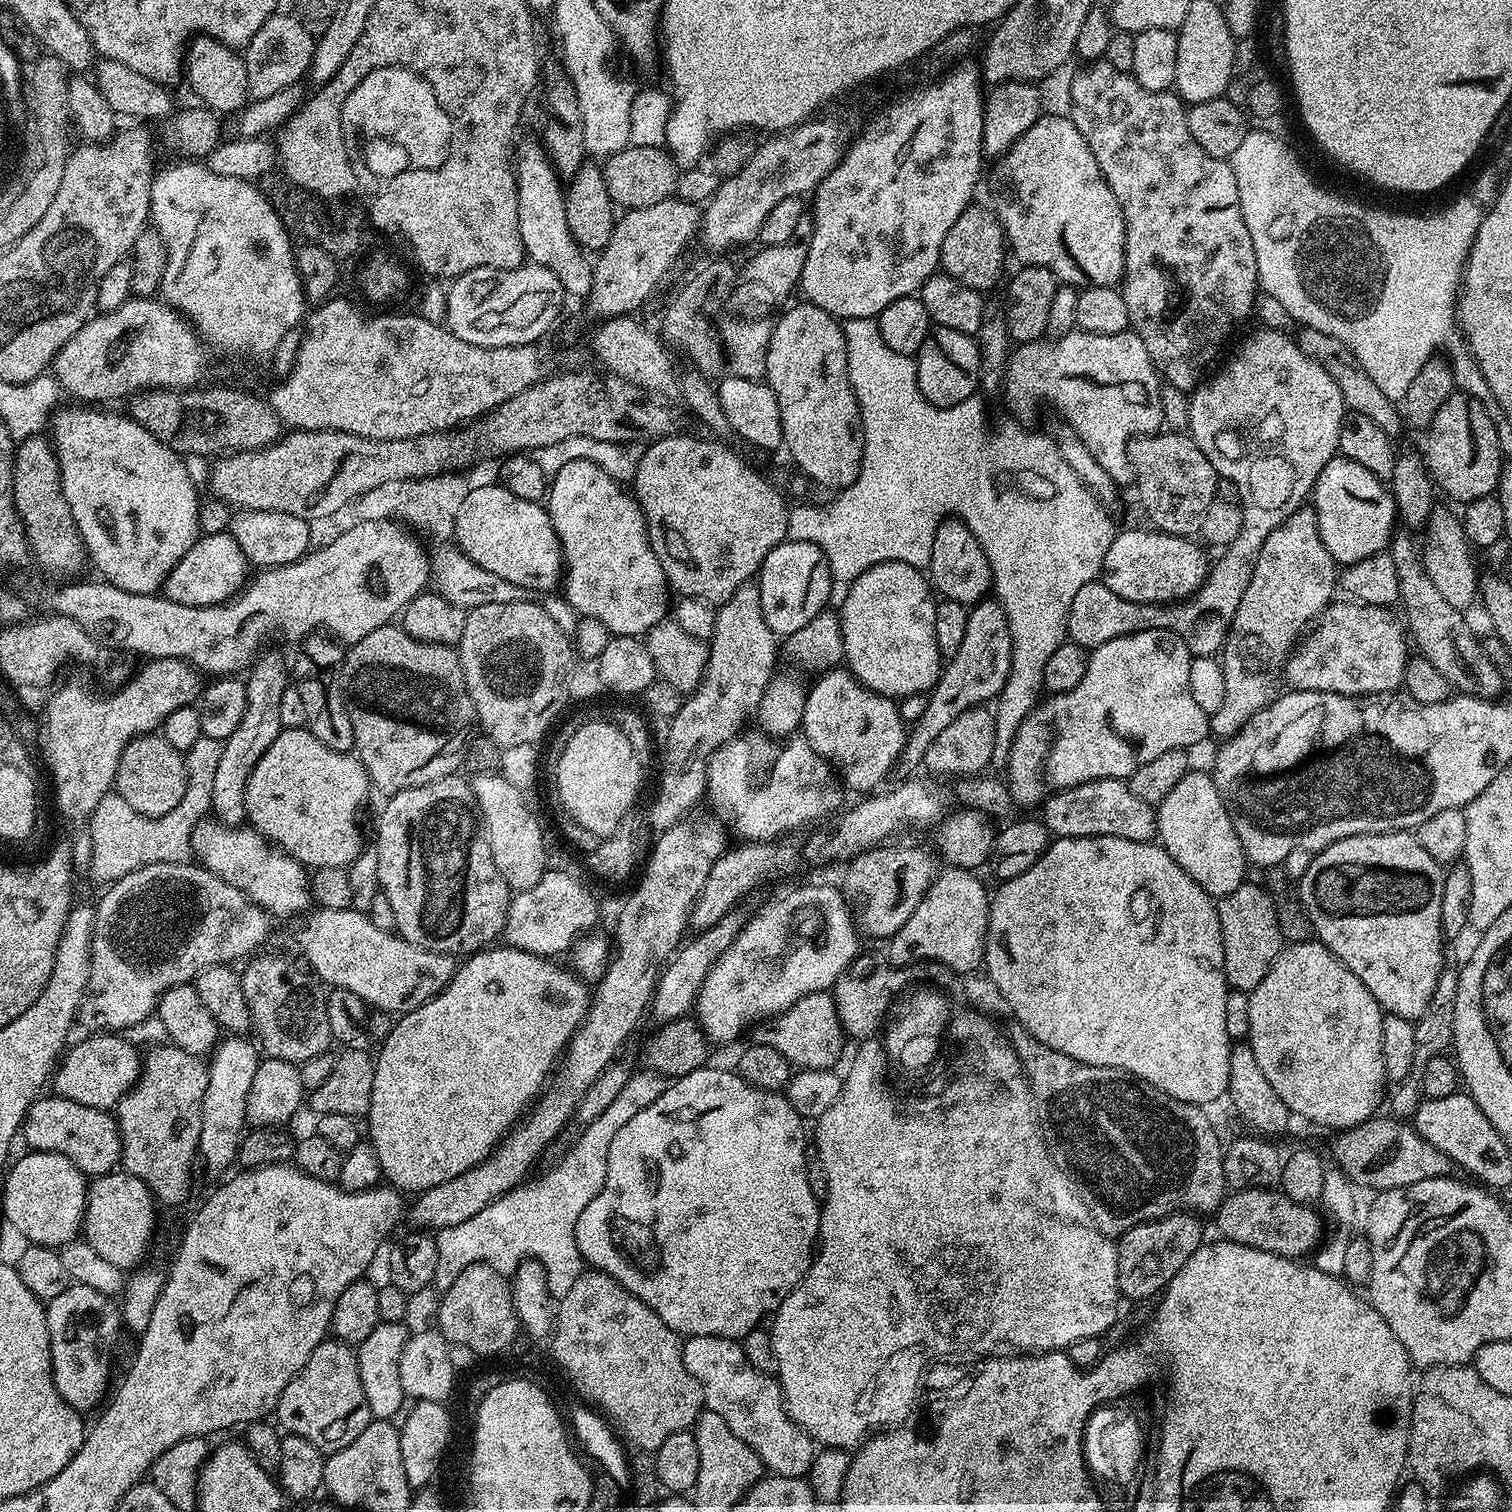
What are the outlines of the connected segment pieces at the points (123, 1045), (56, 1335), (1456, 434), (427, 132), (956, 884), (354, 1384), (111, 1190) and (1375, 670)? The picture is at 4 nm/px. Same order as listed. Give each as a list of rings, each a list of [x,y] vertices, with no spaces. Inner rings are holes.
[[[96,1034],[92,1041],[80,1040],[73,1043],[61,1055],[51,1077],[53,1093],[82,1106],[94,1106],[107,1112],[115,1109],[116,1103],[136,1085],[142,1067],[142,1052],[139,1052],[120,1034]]]
[[[69,1283],[58,1298],[47,1301],[52,1377],[58,1394],[77,1410],[101,1407],[100,1399],[107,1397],[108,1375],[112,1372],[112,1347],[122,1333],[122,1321],[117,1301],[80,1283]]]
[[[1453,390],[1450,398],[1442,402],[1442,410],[1434,416],[1426,436],[1428,449],[1423,449],[1422,455],[1428,466],[1428,474],[1439,491],[1441,488],[1450,499],[1460,500],[1461,505],[1495,493],[1502,453],[1498,430],[1490,414],[1486,414],[1483,402],[1466,392]]]
[[[379,68],[366,74],[342,106],[348,163],[372,180],[368,164],[376,164],[376,136],[380,140],[392,136],[392,140],[404,144],[404,152],[412,156],[412,164],[440,164],[444,160],[444,148],[448,148],[448,120],[444,120],[446,112],[436,108],[438,103],[432,100],[432,92],[420,84],[420,75],[408,68]]]
[[[945,867],[937,871],[932,885],[926,890],[918,910],[906,918],[906,926],[890,937],[888,952],[898,966],[913,961],[937,960],[958,973],[971,974],[984,963],[984,943],[988,937],[990,892],[984,889],[975,871]]]
[[[326,1338],[314,1346],[310,1358],[306,1358],[306,1366],[302,1366],[302,1370],[298,1370],[298,1374],[286,1382],[286,1390],[282,1390],[278,1398],[274,1416],[285,1433],[306,1438],[306,1442],[314,1442],[314,1446],[318,1446],[325,1454],[350,1446],[350,1442],[354,1442],[354,1438],[358,1438],[358,1434],[362,1434],[362,1430],[366,1430],[366,1426],[374,1419],[370,1406],[364,1401],[362,1378],[358,1374],[353,1345],[344,1344],[335,1338]]]
[[[113,1170],[106,1176],[95,1177],[88,1184],[88,1197],[84,1203],[82,1240],[94,1248],[100,1258],[121,1270],[135,1270],[145,1263],[144,1255],[152,1244],[156,1232],[156,1208],[158,1201],[152,1191],[137,1176],[130,1176],[123,1170]]]
[[[1333,602],[1324,609],[1318,623],[1301,639],[1296,645],[1291,656],[1284,661],[1282,665],[1282,676],[1289,680],[1293,689],[1305,692],[1306,690],[1314,690],[1315,692],[1337,692],[1342,696],[1366,696],[1377,692],[1394,692],[1397,691],[1404,683],[1404,671],[1410,659],[1410,651],[1408,652],[1408,644],[1410,648],[1410,636],[1406,631],[1405,625],[1399,619],[1395,620],[1391,616],[1388,608],[1375,608],[1373,604],[1362,604],[1359,602],[1347,602],[1348,604],[1339,604]]]

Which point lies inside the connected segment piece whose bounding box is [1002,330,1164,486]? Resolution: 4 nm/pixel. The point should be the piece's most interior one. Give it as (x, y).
(1104, 385)

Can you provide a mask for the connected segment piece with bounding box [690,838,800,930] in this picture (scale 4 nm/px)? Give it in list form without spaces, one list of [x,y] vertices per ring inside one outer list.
[[[782,838],[779,840],[770,840],[767,842],[742,842],[742,843],[738,844],[738,846],[739,846],[738,848],[735,848],[735,846],[732,846],[732,847],[729,847],[725,852],[723,852],[721,854],[721,856],[719,856],[719,858],[717,858],[716,861],[714,862],[714,866],[712,867],[712,869],[710,870],[710,874],[706,878],[706,886],[704,887],[704,891],[701,892],[700,897],[696,899],[696,907],[693,908],[692,915],[690,917],[691,927],[696,930],[703,930],[706,928],[717,927],[717,925],[719,925],[721,923],[721,921],[723,921],[725,919],[725,917],[727,917],[728,913],[733,911],[733,909],[735,909],[737,907],[737,905],[739,905],[736,903],[738,903],[739,900],[743,898],[743,896],[746,892],[750,891],[754,886],[762,883],[763,880],[772,880],[775,878],[775,876],[778,876],[778,875],[782,876],[790,868],[794,867],[796,862],[800,858],[800,848],[796,844],[790,845],[790,844],[786,844],[786,843],[788,843],[788,842]]]

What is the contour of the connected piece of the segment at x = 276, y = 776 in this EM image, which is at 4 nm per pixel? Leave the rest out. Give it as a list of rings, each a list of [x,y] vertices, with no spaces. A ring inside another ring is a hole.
[[[307,727],[303,728],[285,728],[280,732],[270,748],[258,759],[257,765],[254,766],[253,772],[249,776],[249,780],[245,786],[245,814],[247,823],[260,832],[267,840],[275,844],[280,851],[286,853],[287,856],[293,856],[296,861],[309,869],[315,870],[322,866],[338,866],[339,868],[347,868],[349,864],[354,862],[354,858],[358,858],[358,854],[362,851],[362,843],[360,844],[360,807],[368,800],[368,792],[370,793],[370,781],[368,772],[364,768],[364,763],[357,758],[351,751],[339,752],[318,742],[318,738],[314,738],[314,734],[308,731]]]

